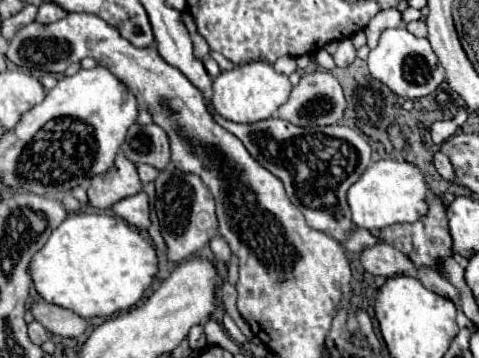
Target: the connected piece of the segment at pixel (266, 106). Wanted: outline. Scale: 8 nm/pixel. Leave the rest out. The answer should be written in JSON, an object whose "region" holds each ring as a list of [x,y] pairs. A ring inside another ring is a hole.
{"region":[[[248,62],[216,76],[212,90],[212,106],[222,118],[240,124],[252,124],[276,116],[278,108],[288,100],[292,84],[288,76],[276,72],[270,62]]]}

